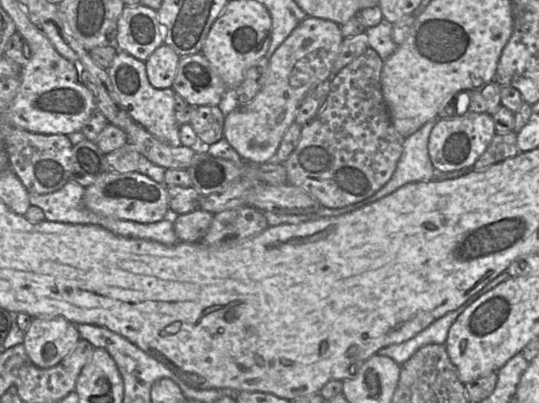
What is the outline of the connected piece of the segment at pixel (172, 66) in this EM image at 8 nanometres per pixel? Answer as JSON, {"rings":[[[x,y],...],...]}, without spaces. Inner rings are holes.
{"rings":[[[163,43],[155,49],[145,62],[150,84],[157,89],[172,88],[180,56]]]}

